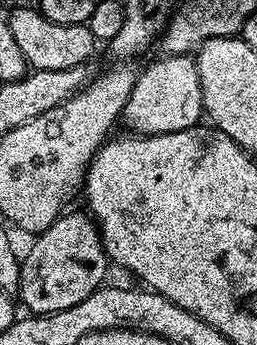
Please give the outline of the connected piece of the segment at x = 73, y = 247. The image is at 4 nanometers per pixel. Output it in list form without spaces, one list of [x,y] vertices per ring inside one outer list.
[[[64,212],[44,233],[38,234],[19,267],[18,300],[28,314],[50,315],[77,307],[108,280],[109,258],[95,218],[83,213]]]

